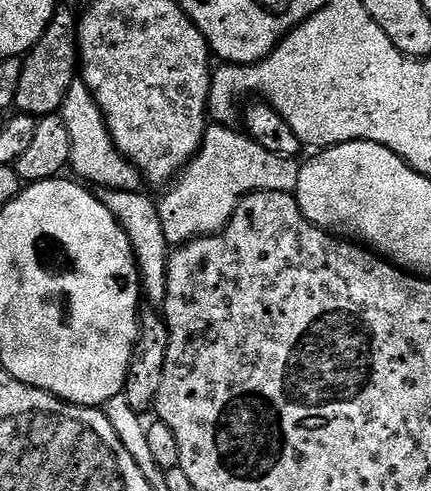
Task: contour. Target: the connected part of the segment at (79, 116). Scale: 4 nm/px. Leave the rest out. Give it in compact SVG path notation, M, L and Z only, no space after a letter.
M73 81L59 113L67 124L67 132L71 132L69 166L78 174L74 174L78 179L86 183L91 182L89 184L96 187L117 188L129 192L142 187L141 174L115 148L105 124L105 117L101 115L100 108L93 103L93 98L89 95L84 82Z

